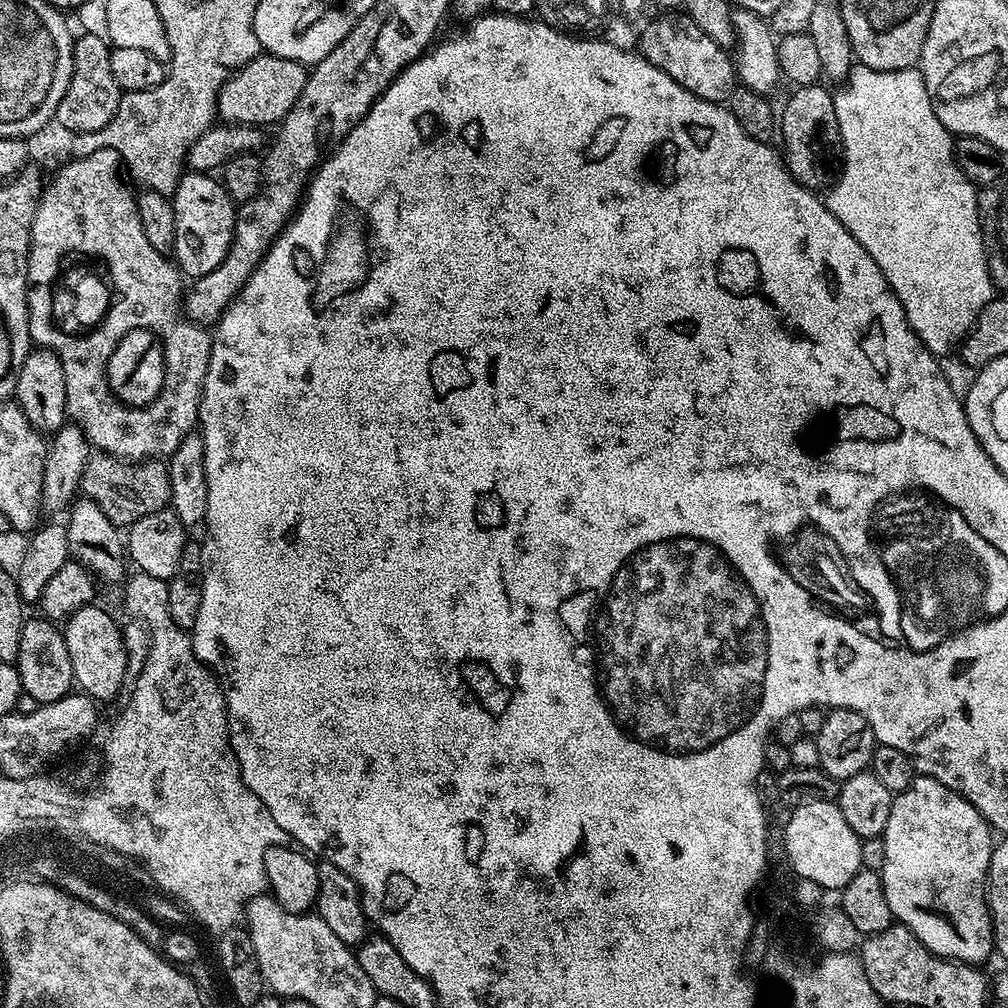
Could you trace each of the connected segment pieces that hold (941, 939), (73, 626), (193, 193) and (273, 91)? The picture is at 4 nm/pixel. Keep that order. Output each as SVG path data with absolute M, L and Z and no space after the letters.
M931 774L917 775L906 791L895 793L892 809L890 810L890 822L886 822L886 830L883 835L886 842L886 862L884 863L882 875L884 878L884 889L886 890L886 902L890 902L890 910L893 917L899 923L906 925L936 956L943 956L962 964L980 966L983 965L982 962L988 955L993 955L994 933L992 930L992 913L988 911L986 899L988 867L990 866L990 858L992 857L992 849L994 847L992 836L994 837L993 829L984 821L983 814L970 801L959 796L955 788L942 786L942 782L938 782Z
M95 603L85 604L73 612L63 625L62 631L66 650L72 663L72 679L79 691L96 702L112 700L121 695L126 670L126 650L121 625L104 608L96 608Z
M189 171L181 176L170 199L174 210L174 263L177 269L191 278L210 274L210 270L222 266L222 258L226 258L232 245L237 205L223 183L207 172Z
M267 54L256 56L237 68L240 69L237 72L235 69L229 75L218 97L219 119L229 124L279 125L294 106L294 102L298 102L309 74L305 65Z

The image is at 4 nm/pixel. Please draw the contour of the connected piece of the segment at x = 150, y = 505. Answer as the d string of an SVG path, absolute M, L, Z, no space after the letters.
M102 451L88 457L79 487L117 526L130 526L138 522L138 518L146 518L146 514L165 511L172 499L167 463L156 458L125 462L121 457Z

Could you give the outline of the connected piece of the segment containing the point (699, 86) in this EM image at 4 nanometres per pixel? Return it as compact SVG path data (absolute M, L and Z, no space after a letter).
M660 14L657 20L650 21L640 36L638 52L645 60L658 66L658 70L670 74L674 82L703 100L715 104L727 101L732 89L737 87L733 57L720 48L718 42L710 38L710 34L698 30L698 26L694 26L686 14Z

